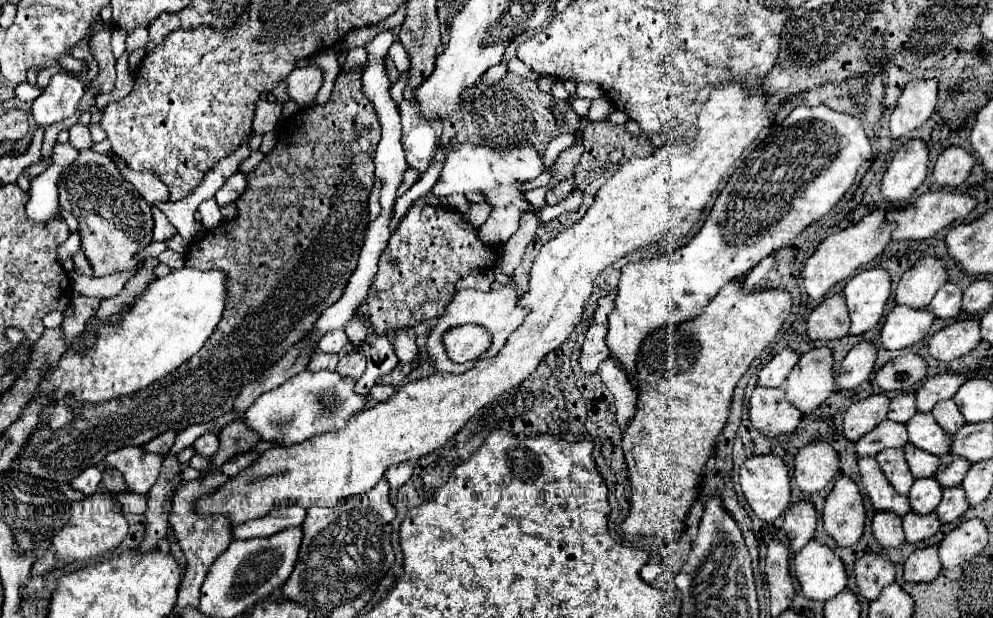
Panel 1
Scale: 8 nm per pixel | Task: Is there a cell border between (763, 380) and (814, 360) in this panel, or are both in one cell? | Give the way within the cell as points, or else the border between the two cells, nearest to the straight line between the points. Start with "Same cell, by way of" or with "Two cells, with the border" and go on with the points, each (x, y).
Two cells, with the border (781, 387), (788, 374), (792, 371), (792, 368), (798, 363), (800, 355)

